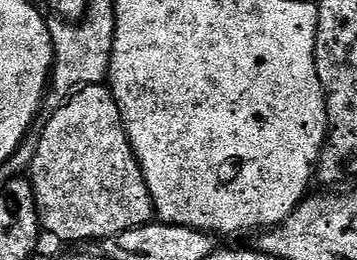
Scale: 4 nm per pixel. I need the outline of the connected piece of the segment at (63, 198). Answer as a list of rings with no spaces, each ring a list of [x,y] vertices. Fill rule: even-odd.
[[[80,86],[70,95],[58,112],[48,121],[39,138],[39,148],[36,149],[35,159],[28,168],[28,178],[34,185],[34,196],[38,206],[38,219],[47,232],[51,231],[58,239],[95,239],[101,241],[112,237],[116,233],[124,233],[128,229],[143,227],[145,223],[155,218],[154,202],[148,193],[148,185],[144,181],[144,173],[140,169],[138,159],[130,144],[130,138],[126,136],[126,127],[122,124],[122,114],[118,108],[118,102],[114,99],[114,92],[109,86]]]

